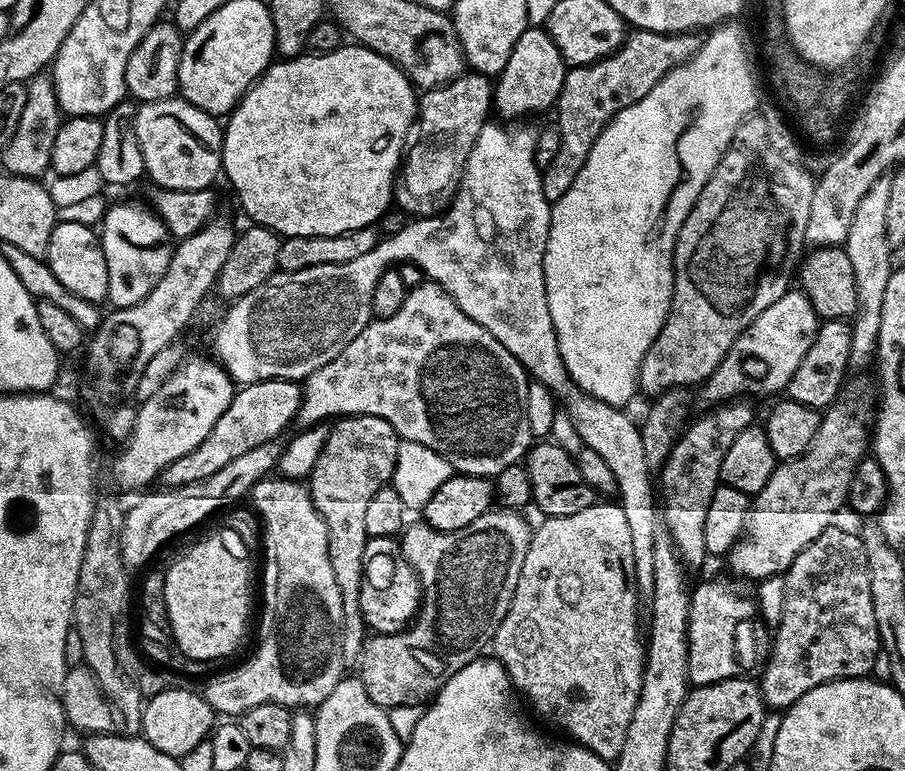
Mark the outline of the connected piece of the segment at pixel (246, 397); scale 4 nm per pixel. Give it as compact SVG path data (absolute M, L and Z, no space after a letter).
M263 380L253 384L245 384L233 395L230 406L218 418L218 422L210 430L210 434L190 454L182 454L174 462L170 462L161 470L158 480L164 488L177 488L194 482L202 482L210 478L210 474L218 474L226 462L234 462L247 452L263 449L263 444L268 444L272 436L268 431L272 428L276 416L272 413L272 404L280 408L280 420L284 424L292 424L296 413L300 410L302 388L294 380Z

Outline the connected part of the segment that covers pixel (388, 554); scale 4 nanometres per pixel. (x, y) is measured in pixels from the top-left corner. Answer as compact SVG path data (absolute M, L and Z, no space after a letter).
M370 536L364 551L364 573L360 591L360 609L365 625L373 633L389 636L403 632L420 610L420 579L406 562L400 542L394 536Z

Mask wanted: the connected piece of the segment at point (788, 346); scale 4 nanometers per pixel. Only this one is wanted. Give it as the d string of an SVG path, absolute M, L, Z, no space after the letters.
M803 291L784 292L782 298L778 298L770 306L766 306L766 310L762 310L762 314L758 314L758 318L754 318L754 322L750 322L750 326L746 326L746 330L742 330L742 334L738 334L734 346L730 346L730 350L726 354L726 358L722 358L718 370L714 370L714 374L710 374L710 378L704 381L699 389L701 398L708 403L706 405L717 406L735 401L737 398L772 395L775 397L777 394L783 393L787 389L788 383L794 378L798 366L802 366L802 358L806 358L806 350L810 350L810 346L814 344L814 338L821 323L814 306L808 301Z

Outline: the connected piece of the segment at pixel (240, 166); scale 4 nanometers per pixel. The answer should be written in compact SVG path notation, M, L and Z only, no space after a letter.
M341 46L330 54L301 54L281 59L269 64L260 79L249 88L232 109L223 125L224 145L220 151L223 179L232 183L236 191L236 200L244 207L253 225L270 228L280 233L281 237L290 236L337 236L343 232L353 232L359 228L375 225L380 217L389 211L391 200L394 200L394 185L402 167L402 157L410 140L410 133L418 120L418 92L408 76L394 62L363 46Z

